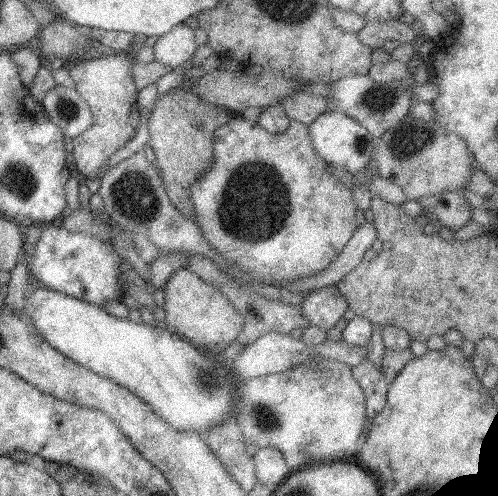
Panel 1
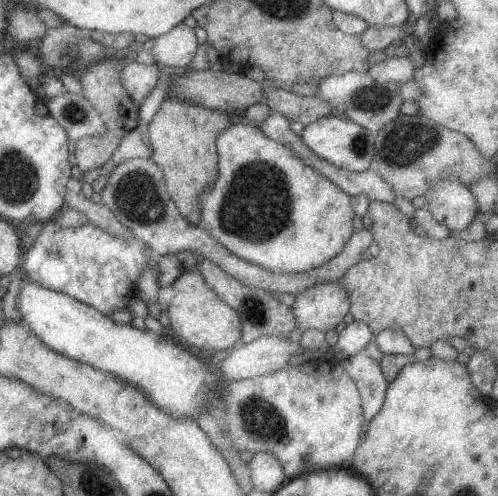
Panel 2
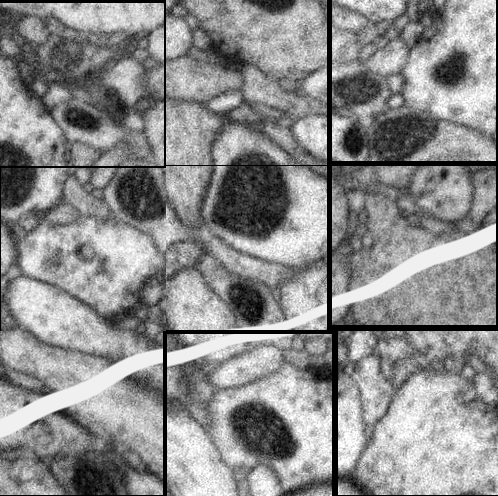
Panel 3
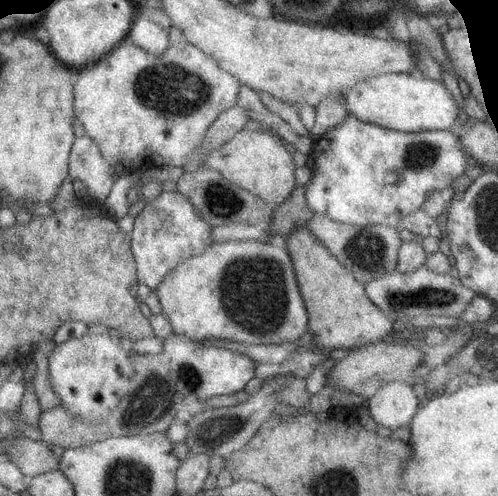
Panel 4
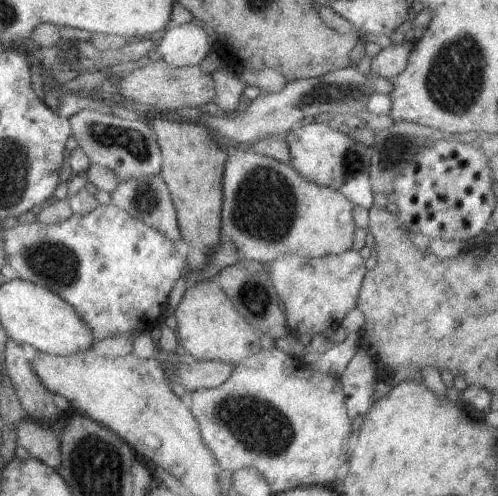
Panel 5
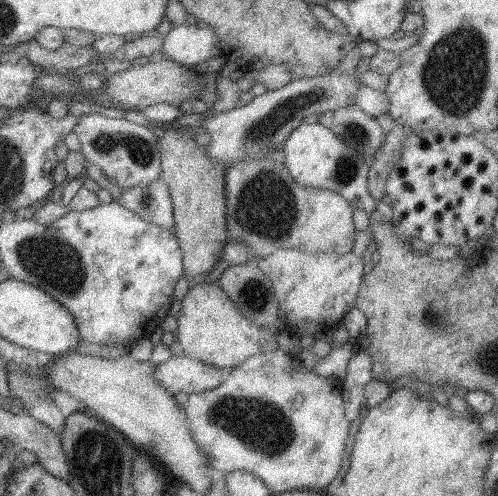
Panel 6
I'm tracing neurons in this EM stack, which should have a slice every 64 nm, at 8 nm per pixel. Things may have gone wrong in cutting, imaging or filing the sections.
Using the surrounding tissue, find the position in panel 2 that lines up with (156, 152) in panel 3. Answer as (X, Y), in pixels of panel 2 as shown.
(162, 157)

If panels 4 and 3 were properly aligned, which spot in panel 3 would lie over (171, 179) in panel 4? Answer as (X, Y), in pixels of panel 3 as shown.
(295, 349)

